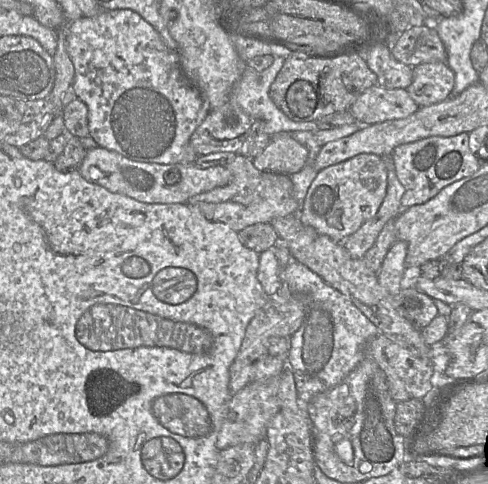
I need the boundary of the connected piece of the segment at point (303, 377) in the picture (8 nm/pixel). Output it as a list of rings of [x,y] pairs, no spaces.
[[[291,255],[288,265],[280,271],[280,278],[282,282],[288,283],[293,295],[300,297],[305,304],[302,324],[290,339],[287,364],[294,374],[298,398],[301,404],[307,407],[315,395],[342,382],[358,366],[365,357],[366,343],[381,331],[348,295],[326,283],[317,273],[296,261]]]

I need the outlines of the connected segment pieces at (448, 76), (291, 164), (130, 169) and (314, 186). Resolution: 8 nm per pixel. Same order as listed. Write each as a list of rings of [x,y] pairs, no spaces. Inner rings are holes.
[[[446,61],[421,63],[413,67],[413,81],[406,88],[419,105],[446,99],[454,87],[455,75]]]
[[[278,132],[270,136],[264,150],[252,159],[261,171],[292,175],[307,164],[308,149],[292,138],[288,132]]]
[[[99,146],[87,151],[78,171],[91,183],[144,203],[187,204],[195,195],[225,186],[231,181],[231,172],[223,165],[204,168],[195,163],[147,163],[128,159]]]
[[[360,153],[318,172],[300,205],[299,219],[317,233],[335,242],[356,232],[378,211],[387,191],[386,159],[373,153]]]

